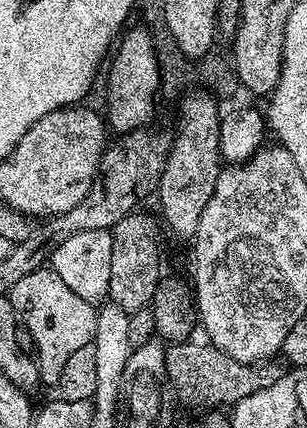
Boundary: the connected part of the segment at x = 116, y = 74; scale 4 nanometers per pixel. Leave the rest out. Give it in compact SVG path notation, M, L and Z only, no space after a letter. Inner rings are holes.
M128 27L122 33L121 39L110 57L109 67L106 69L108 72L105 120L110 131L117 132L115 134L146 129L152 123L150 120L151 115L155 112L155 95L159 92L159 84L161 85L161 69L159 56L155 53L154 35L150 31L147 33L146 27L143 27L144 29L130 28Z

